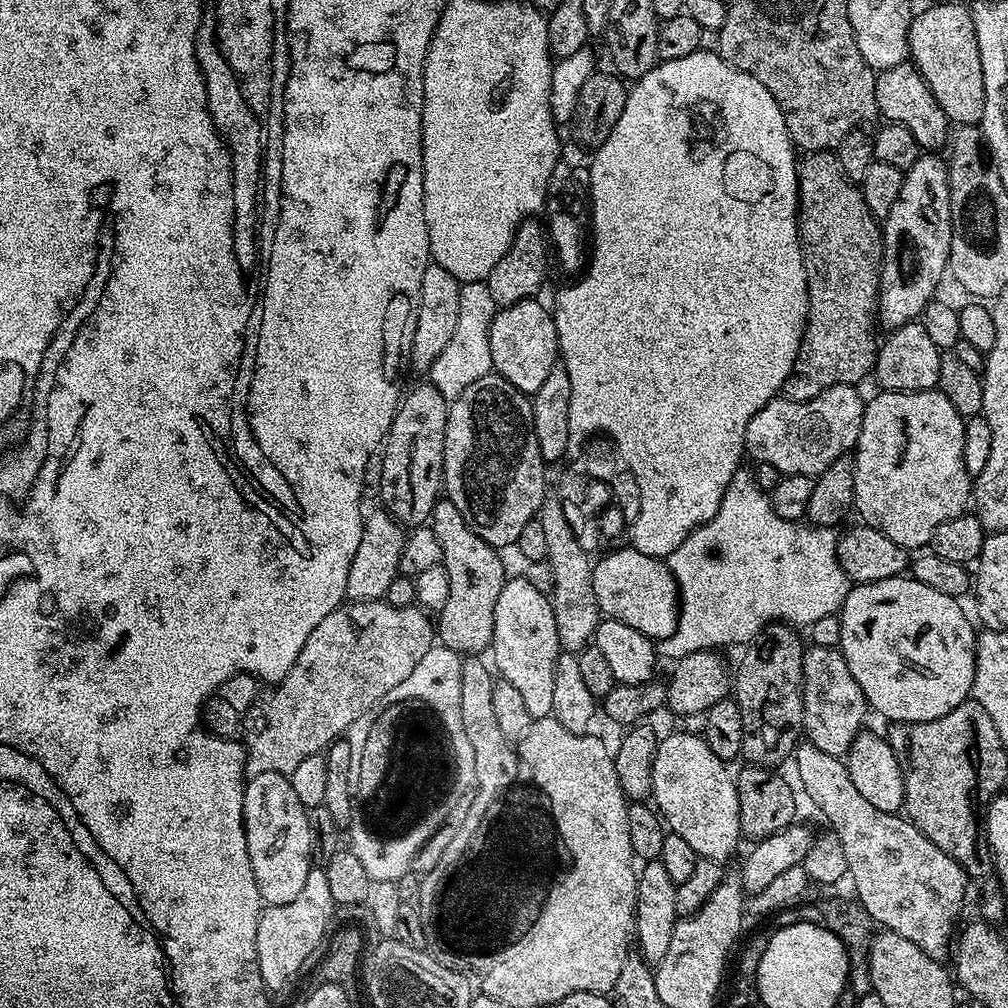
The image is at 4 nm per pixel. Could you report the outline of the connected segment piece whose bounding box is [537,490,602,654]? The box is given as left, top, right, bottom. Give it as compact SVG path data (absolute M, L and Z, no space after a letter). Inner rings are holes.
M545 491L543 504L537 512L537 520L545 535L547 560L554 570L555 588L550 599L559 642L565 651L574 654L586 648L593 639L602 614L597 606L597 596L594 594L593 561L575 538L565 511L562 510L560 497L555 491Z

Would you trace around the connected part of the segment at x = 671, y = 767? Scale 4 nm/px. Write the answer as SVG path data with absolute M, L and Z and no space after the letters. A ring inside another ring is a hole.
M677 730L673 736L659 741L654 754L652 767L652 795L655 807L658 809L665 825L678 838L682 838L696 851L696 855L705 860L728 862L736 852L736 847L742 844L740 834L740 815L738 814L738 790L733 773L728 773L729 765L706 746L703 736L695 736L683 730Z

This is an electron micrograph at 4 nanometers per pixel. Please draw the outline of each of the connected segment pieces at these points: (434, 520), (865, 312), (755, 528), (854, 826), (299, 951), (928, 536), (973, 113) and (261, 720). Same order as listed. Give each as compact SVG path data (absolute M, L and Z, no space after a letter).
M446 498L437 500L430 517L430 526L434 534L438 534L438 542L442 546L444 569L450 578L450 595L446 597L446 606L438 613L438 640L441 645L461 654L480 654L480 651L491 649L494 634L494 606L498 602L498 594L502 594L502 586L506 579L504 564L500 561L501 553L492 548L470 526L466 526L466 518L458 514L458 506Z
M835 151L807 153L798 168L798 183L800 249L804 252L804 265L808 271L808 323L804 326L804 338L782 392L794 402L806 402L822 394L822 390L830 390L830 386L859 385L860 379L875 369L878 336L876 340L872 324L874 328L878 320L884 233L881 221L872 213L870 206L866 206L859 187L842 170Z
M747 466L737 468L734 478L722 498L722 506L718 506L718 514L714 514L714 518L710 518L710 522L695 528L686 538L686 542L682 542L682 546L678 546L678 550L672 552L670 567L676 579L676 587L680 590L680 617L674 634L670 634L670 638L659 641L659 655L663 659L665 656L669 662L675 662L695 652L723 649L723 644L745 643L744 645L747 645L749 642L755 641L773 622L783 621L783 623L791 626L799 626L798 624L810 626L814 622L818 622L818 618L837 615L840 609L844 607L846 594L850 587L849 578L839 564L838 550L836 549L837 539L838 532L836 528L809 526L804 522L778 518L778 514L774 514L772 509L769 493L764 492L758 486L755 471L751 467L747 468Z
M800 742L794 751L796 760L796 776L808 795L808 800L829 820L831 831L842 842L842 850L846 854L848 876L856 887L854 893L863 913L873 923L892 933L896 933L914 942L928 957L938 961L945 961L952 950L954 933L950 929L950 916L938 914L938 900L932 900L932 878L926 880L922 876L922 850L932 850L932 846L922 846L924 834L907 817L899 813L879 810L876 806L866 802L854 782L850 782L848 765L839 756L826 754L826 750L818 750L810 742Z
M312 866L309 878L294 902L267 905L261 911L256 965L262 974L264 987L269 993L282 991L303 970L304 963L319 950L320 943L325 943L329 935L328 927L332 924L332 911L337 911L337 908L334 897L330 895L330 885L326 883L323 867Z
M887 390L879 393L873 400L869 399L864 405L864 413L862 414L862 430L858 434L858 442L854 449L856 457L856 469L854 470L854 505L855 511L860 511L859 518L865 525L878 530L882 534L886 534L886 538L891 538L893 542L898 542L898 546L915 550L929 543L932 539L932 529L936 528L942 522L946 522L955 516L965 515L967 506L970 504L970 493L974 487L973 481L968 475L964 459L962 458L962 446L964 445L964 422L965 417L958 414L958 410L954 410L954 405L950 402L950 398L946 398L939 390L929 390L926 392L889 392Z
M932 4L915 13L908 31L911 63L922 74L926 86L938 98L938 106L953 125L979 125L986 98L982 78L982 54L978 54L978 34L973 9L964 4Z
M385 600L351 601L350 603L343 604L334 611L331 611L330 614L315 627L313 633L307 638L306 645L303 646L301 653L290 668L290 672L286 674L286 678L280 680L273 687L275 688L273 693L268 689L271 687L263 687L255 677L247 677L245 679L246 704L254 710L254 719L250 718L247 720L246 736L243 736L242 738L242 742L245 746L245 773L251 777L258 774L277 771L278 774L288 776L294 770L294 766L299 766L306 758L319 755L322 751L327 749L328 745L331 744L333 740L337 740L342 735L345 735L347 733L345 731L350 726L354 725L366 712L370 711L375 704L377 707L377 705L381 703L382 698L386 696L387 691L392 690L397 684L401 683L403 679L414 670L415 666L418 666L418 662L422 660L426 651L434 646L436 630L433 621L431 624L430 620L431 617L417 605L412 605L410 607L394 607L390 606Z

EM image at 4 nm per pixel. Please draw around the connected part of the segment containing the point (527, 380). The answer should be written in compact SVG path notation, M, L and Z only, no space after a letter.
M539 299L523 300L517 304L503 305L490 326L490 355L495 375L506 378L519 392L531 394L542 386L550 370L558 362L560 343L556 322L551 311L539 304Z

